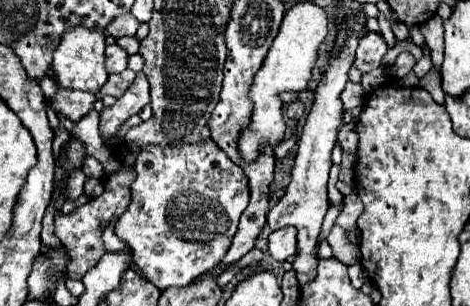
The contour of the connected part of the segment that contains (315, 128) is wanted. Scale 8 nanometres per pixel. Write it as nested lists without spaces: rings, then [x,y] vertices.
[[[354,25],[348,33],[346,45],[344,49],[336,55],[336,59],[332,59],[322,75],[322,81],[316,89],[316,99],[314,105],[310,109],[310,115],[304,123],[304,131],[300,135],[298,141],[298,153],[296,153],[296,163],[292,169],[292,181],[286,189],[286,195],[278,201],[278,205],[268,213],[268,225],[274,231],[276,227],[286,227],[286,225],[294,225],[298,229],[298,257],[294,259],[294,269],[298,273],[298,283],[304,285],[310,279],[314,279],[316,275],[316,263],[318,259],[314,257],[314,245],[322,227],[322,219],[330,207],[328,201],[328,193],[326,193],[326,183],[328,183],[328,171],[332,167],[332,147],[336,143],[336,133],[338,129],[344,125],[342,121],[342,101],[340,101],[340,93],[348,81],[348,69],[352,65],[352,55],[358,43],[358,35],[362,35],[362,31],[366,31],[364,25]]]

